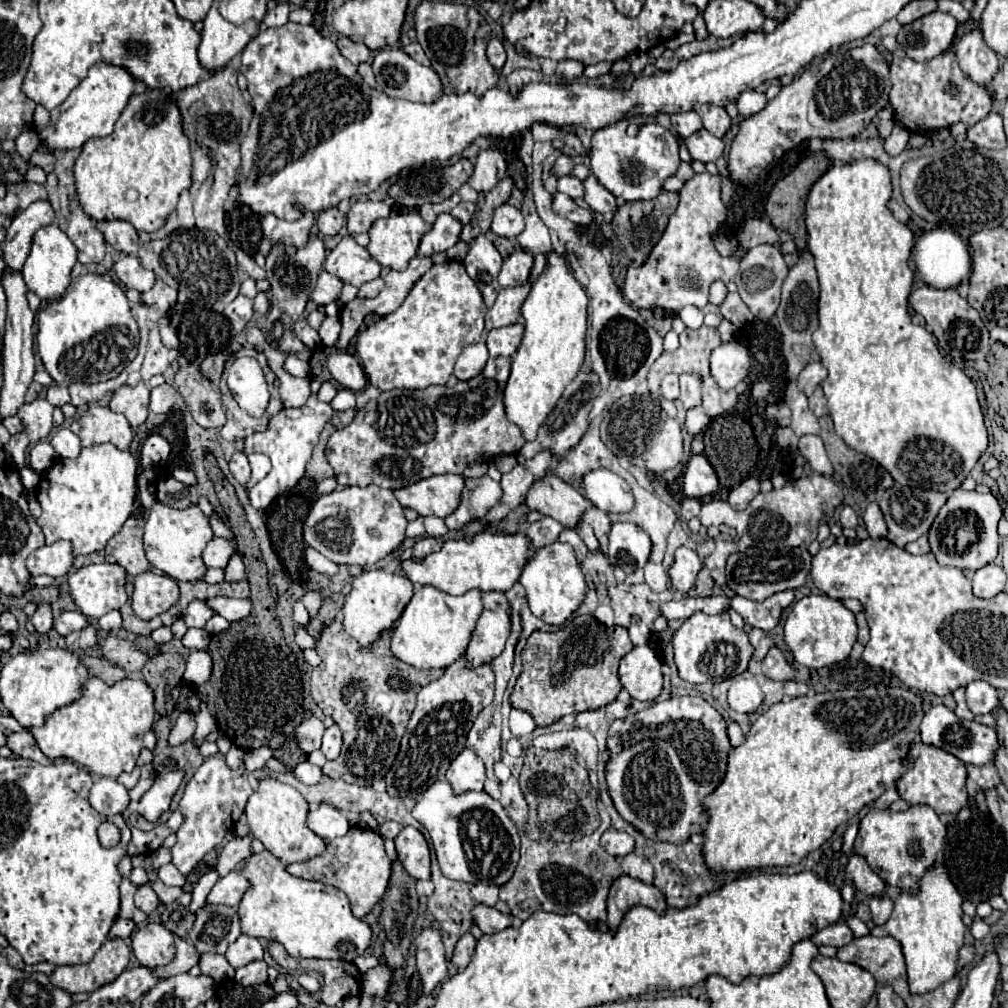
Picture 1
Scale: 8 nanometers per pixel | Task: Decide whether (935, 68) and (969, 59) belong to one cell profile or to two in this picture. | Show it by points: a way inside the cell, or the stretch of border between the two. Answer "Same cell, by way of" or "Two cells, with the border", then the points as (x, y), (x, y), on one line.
Two cells, with the border (952, 49), (956, 54), (956, 59), (963, 74), (966, 74), (966, 77), (971, 82), (983, 87), (983, 90), (988, 90)

